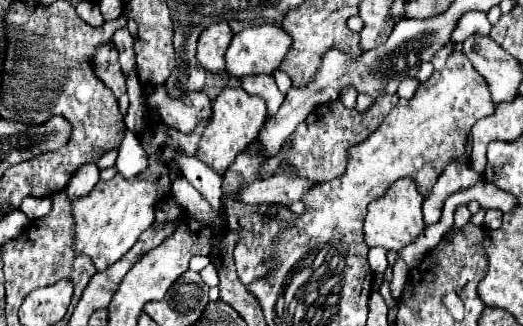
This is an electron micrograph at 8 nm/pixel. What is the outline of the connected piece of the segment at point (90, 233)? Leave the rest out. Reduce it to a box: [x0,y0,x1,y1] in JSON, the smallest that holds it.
[71,123,207,271]

